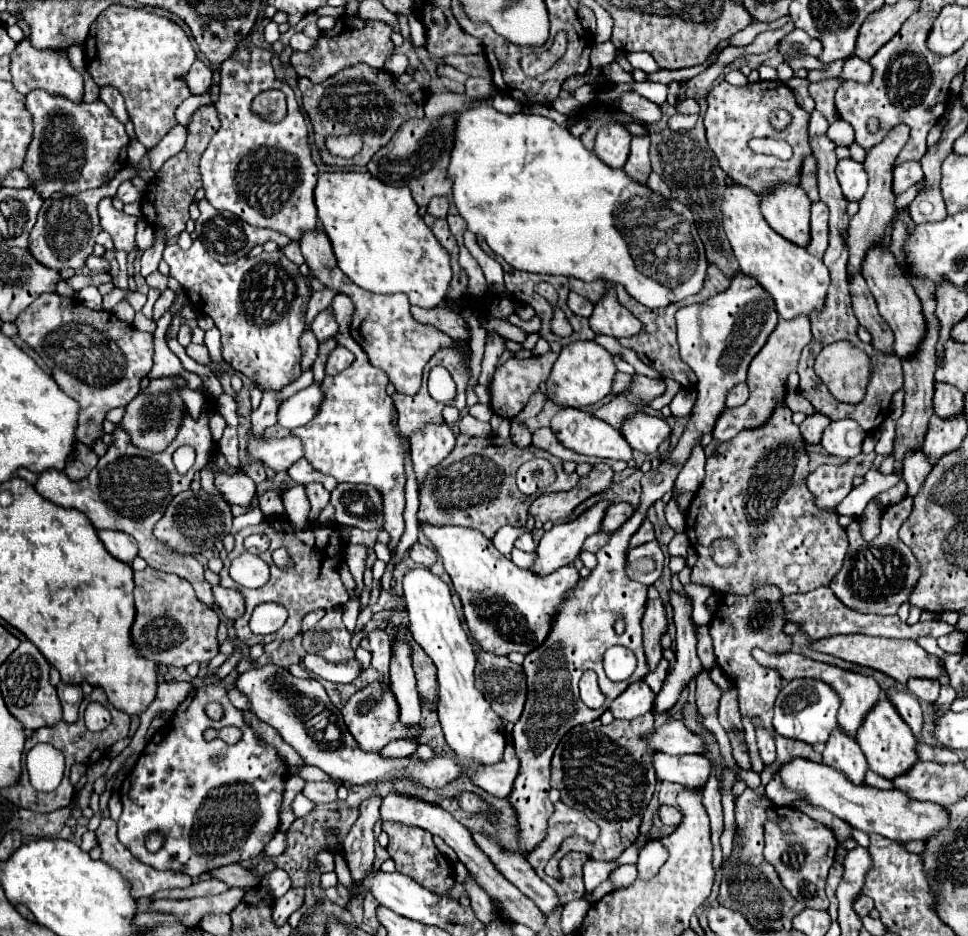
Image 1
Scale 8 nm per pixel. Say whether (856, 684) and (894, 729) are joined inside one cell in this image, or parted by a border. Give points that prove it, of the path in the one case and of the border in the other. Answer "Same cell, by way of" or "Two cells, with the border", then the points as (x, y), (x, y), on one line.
Two cells, with the border (857, 740), (857, 734), (863, 725), (864, 719), (876, 706), (876, 703), (881, 701), (883, 696)

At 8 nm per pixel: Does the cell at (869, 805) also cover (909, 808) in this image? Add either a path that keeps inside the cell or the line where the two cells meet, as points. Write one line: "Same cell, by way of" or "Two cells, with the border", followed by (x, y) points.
Same cell, by way of (873, 804)

